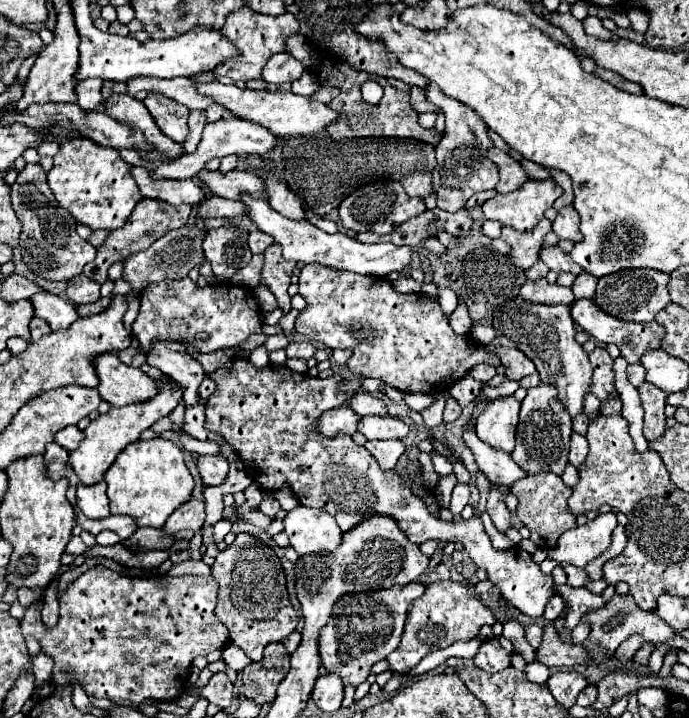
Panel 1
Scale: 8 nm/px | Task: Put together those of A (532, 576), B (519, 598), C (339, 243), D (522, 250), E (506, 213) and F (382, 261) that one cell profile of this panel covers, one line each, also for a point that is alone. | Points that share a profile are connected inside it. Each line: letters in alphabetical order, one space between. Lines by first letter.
A B
C F
D
E

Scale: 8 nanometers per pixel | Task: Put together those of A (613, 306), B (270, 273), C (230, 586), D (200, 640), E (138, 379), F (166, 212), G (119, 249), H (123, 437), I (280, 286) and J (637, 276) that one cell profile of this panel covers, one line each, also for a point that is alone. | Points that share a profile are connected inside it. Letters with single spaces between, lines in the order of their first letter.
A J
B I
C
D
E
F G
H

